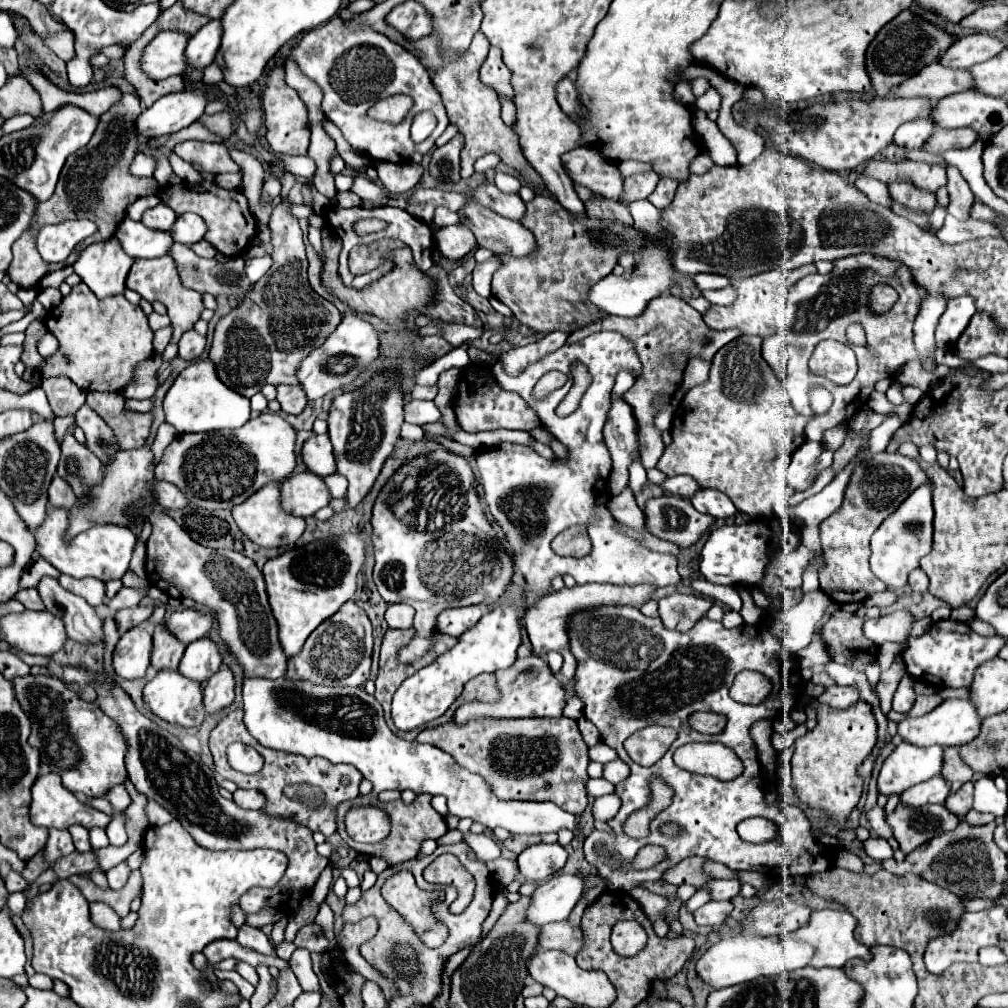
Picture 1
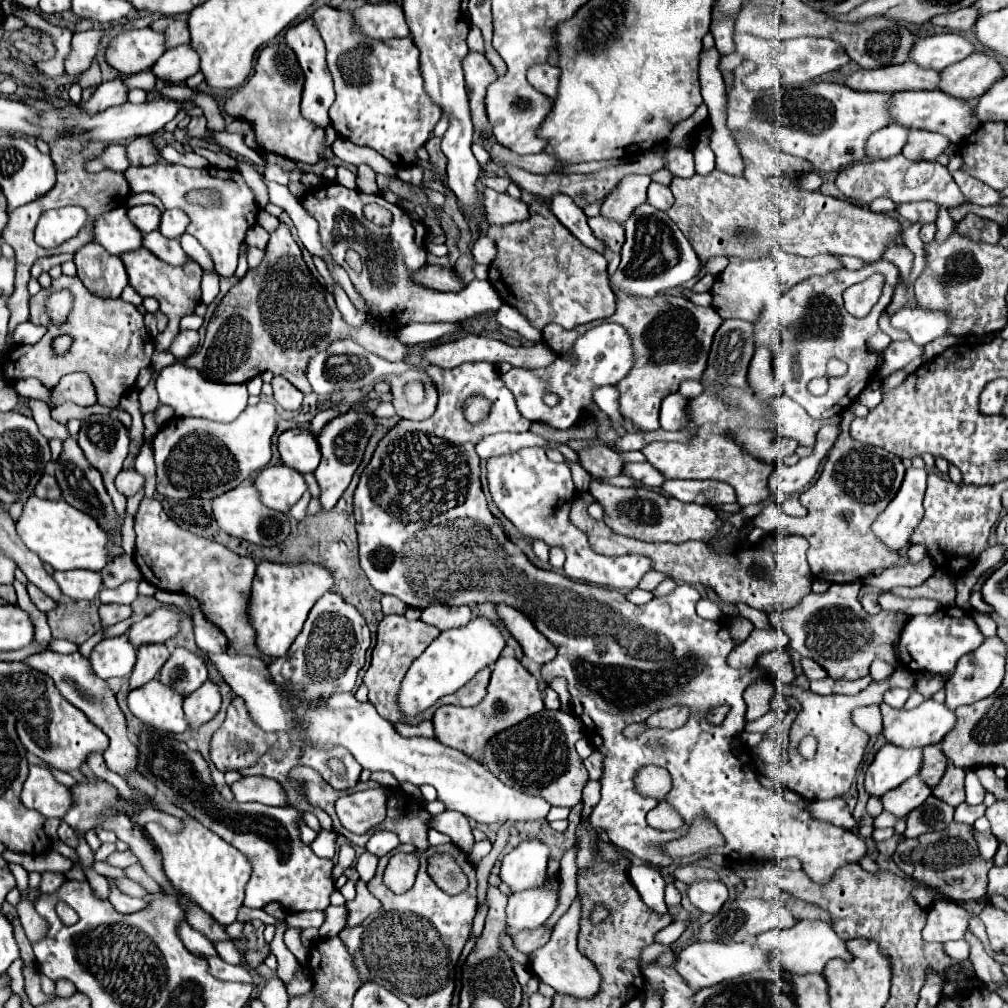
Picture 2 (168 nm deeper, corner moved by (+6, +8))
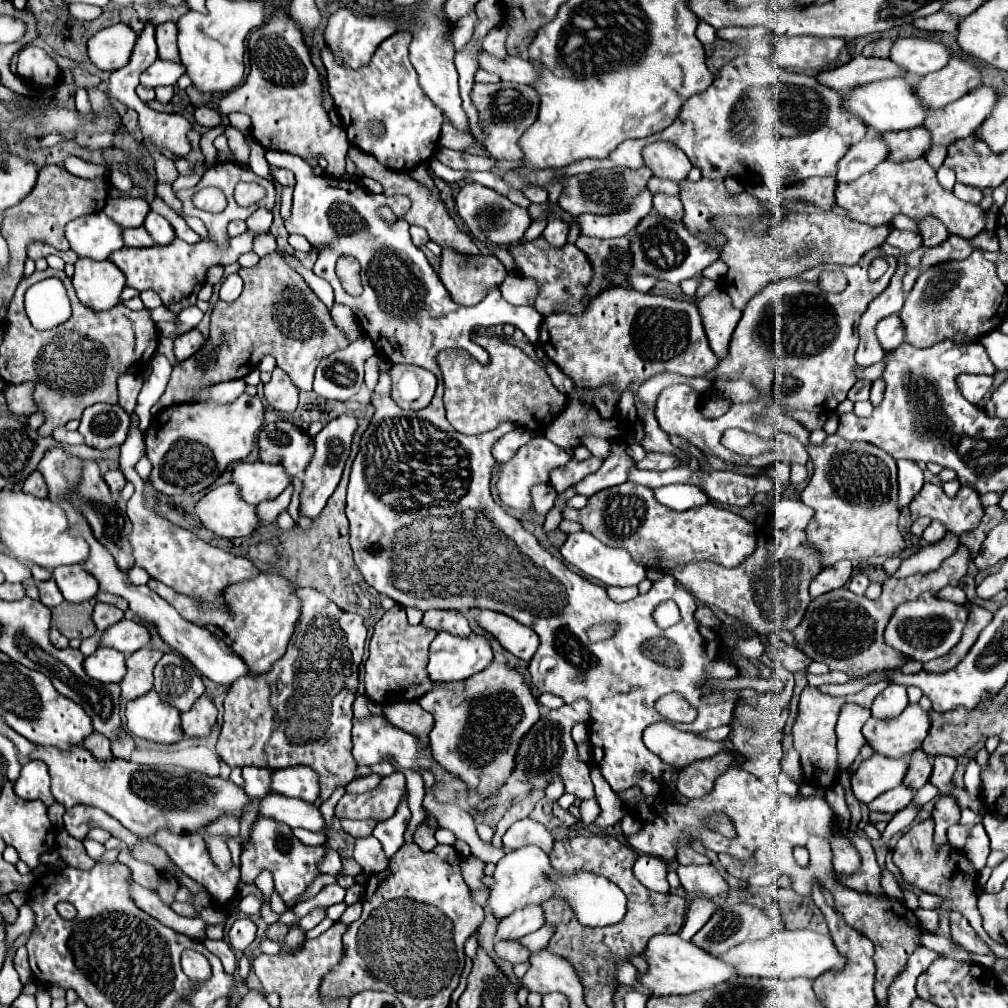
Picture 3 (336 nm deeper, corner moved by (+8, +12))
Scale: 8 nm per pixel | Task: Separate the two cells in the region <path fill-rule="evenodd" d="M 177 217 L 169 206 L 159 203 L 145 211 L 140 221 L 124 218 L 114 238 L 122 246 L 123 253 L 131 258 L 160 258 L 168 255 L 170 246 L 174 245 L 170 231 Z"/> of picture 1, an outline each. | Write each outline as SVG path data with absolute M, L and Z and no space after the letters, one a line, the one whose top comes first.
M159 203L154 208L145 211L140 222L143 222L143 225L151 230L170 232L177 217L169 206Z
M124 218L119 223L114 238L117 238L123 253L134 259L154 259L168 255L174 240L170 232L151 230L143 222Z

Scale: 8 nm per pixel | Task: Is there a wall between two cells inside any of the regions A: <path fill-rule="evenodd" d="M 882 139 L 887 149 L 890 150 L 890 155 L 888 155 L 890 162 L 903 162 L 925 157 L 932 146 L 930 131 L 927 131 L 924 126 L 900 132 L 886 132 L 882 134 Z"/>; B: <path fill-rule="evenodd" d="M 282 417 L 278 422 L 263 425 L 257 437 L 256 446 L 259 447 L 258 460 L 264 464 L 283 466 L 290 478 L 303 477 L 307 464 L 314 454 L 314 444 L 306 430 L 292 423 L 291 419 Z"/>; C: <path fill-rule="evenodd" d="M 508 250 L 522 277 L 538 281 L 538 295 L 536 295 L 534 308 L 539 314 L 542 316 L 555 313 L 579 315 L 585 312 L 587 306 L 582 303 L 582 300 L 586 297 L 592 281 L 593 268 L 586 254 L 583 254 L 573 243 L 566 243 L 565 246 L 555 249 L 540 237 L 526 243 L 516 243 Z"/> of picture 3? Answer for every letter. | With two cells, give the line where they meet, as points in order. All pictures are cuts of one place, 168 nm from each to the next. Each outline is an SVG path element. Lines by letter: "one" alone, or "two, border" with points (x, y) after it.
A: one
B: one
C: one

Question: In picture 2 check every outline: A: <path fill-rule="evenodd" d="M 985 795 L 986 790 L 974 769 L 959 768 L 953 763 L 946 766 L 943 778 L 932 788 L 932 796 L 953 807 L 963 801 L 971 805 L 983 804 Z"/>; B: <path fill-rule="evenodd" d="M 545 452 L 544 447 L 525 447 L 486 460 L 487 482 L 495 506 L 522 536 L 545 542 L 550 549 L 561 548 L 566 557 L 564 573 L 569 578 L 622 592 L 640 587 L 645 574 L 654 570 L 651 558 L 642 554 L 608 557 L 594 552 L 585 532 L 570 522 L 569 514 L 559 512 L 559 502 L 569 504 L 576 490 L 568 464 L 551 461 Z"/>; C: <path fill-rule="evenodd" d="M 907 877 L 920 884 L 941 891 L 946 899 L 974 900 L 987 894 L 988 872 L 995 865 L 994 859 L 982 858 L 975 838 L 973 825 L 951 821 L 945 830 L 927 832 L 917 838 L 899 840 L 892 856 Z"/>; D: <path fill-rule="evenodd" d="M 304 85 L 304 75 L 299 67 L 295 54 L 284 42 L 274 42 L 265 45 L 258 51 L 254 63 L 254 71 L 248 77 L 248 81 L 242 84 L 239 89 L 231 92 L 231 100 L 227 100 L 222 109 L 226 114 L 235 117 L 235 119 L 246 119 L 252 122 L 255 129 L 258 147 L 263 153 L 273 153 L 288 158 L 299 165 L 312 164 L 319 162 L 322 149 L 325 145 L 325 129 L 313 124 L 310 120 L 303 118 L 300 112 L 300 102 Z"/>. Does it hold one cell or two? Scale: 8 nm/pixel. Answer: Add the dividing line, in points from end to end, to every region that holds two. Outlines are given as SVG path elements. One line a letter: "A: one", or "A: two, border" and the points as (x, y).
A: two, border (966, 769), (963, 778), (964, 800)
B: one
C: one
D: one

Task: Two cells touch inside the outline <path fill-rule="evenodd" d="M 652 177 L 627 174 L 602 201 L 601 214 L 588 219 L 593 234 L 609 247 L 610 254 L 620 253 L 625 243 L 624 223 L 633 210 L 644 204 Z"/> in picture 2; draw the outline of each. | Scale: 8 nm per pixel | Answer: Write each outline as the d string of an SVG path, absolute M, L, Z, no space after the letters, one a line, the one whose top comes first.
M627 174L602 201L600 215L624 225L633 210L646 201L650 182L648 174Z
M599 215L588 219L588 226L598 239L609 247L610 254L620 253L625 243L624 225Z

